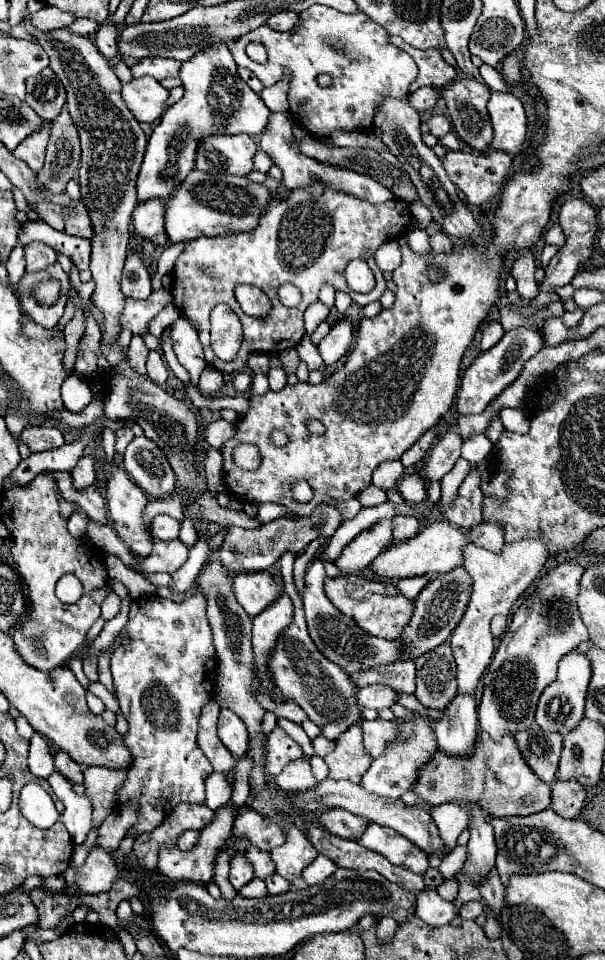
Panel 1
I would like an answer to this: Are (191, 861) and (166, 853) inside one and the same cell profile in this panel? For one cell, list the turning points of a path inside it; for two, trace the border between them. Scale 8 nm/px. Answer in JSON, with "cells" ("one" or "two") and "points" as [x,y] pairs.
{"cells":"one","points":[[172,870]]}

